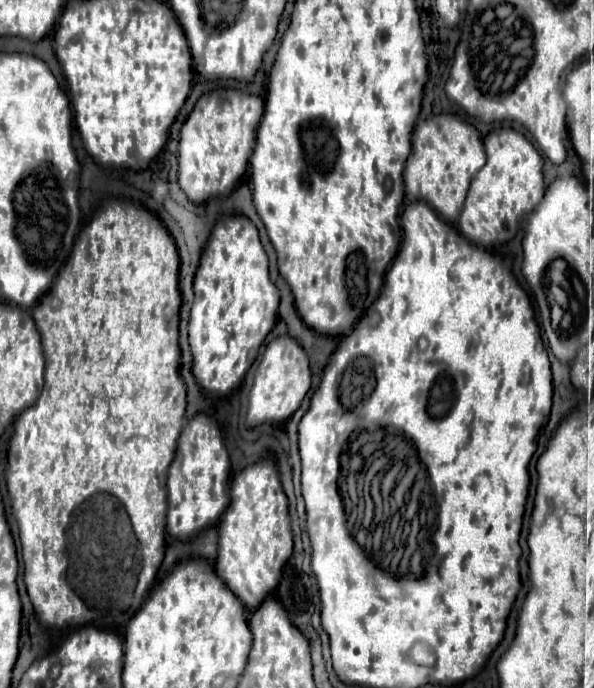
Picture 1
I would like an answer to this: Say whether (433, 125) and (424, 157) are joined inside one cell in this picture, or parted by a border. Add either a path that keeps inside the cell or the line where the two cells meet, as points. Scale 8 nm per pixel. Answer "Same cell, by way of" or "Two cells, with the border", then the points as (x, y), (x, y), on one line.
Same cell, by way of (419, 148)

